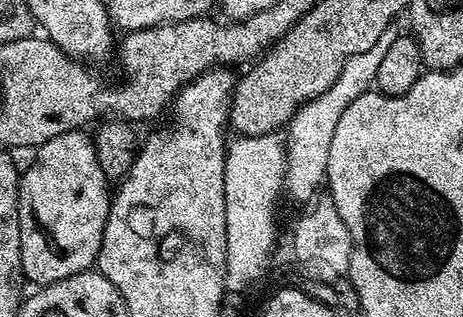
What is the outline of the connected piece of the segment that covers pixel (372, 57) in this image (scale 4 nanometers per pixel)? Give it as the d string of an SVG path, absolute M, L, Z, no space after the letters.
M391 25L378 36L378 41L373 47L364 52L358 52L343 65L338 74L337 80L327 89L320 93L314 100L308 101L305 105L296 110L295 116L286 127L285 139L285 193L291 198L304 202L311 198L318 184L323 183L327 177L331 141L334 138L334 131L341 119L342 112L358 96L367 93L375 83L378 65L386 56L387 49L394 44L394 40L400 37L400 30L397 25Z

